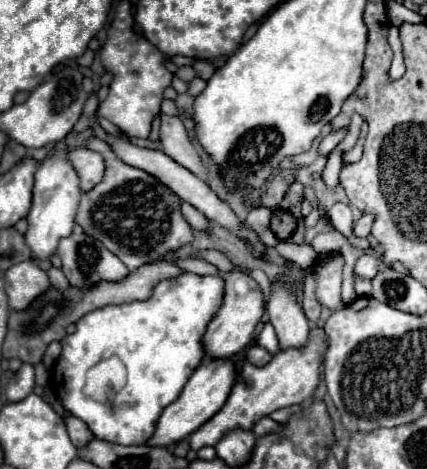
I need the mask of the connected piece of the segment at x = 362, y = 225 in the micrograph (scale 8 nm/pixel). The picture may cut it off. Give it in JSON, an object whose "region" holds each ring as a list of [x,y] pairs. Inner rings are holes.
{"region":[[[362,214],[362,218],[354,226],[354,236],[366,238],[370,234],[370,228],[372,228],[372,216],[370,214]]]}

